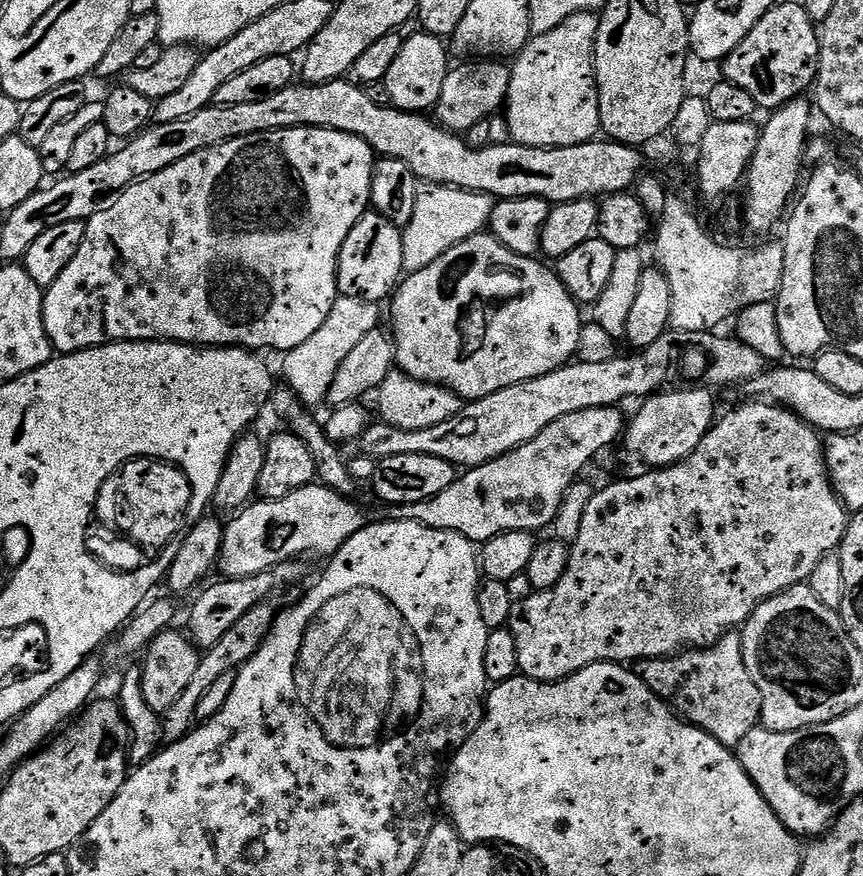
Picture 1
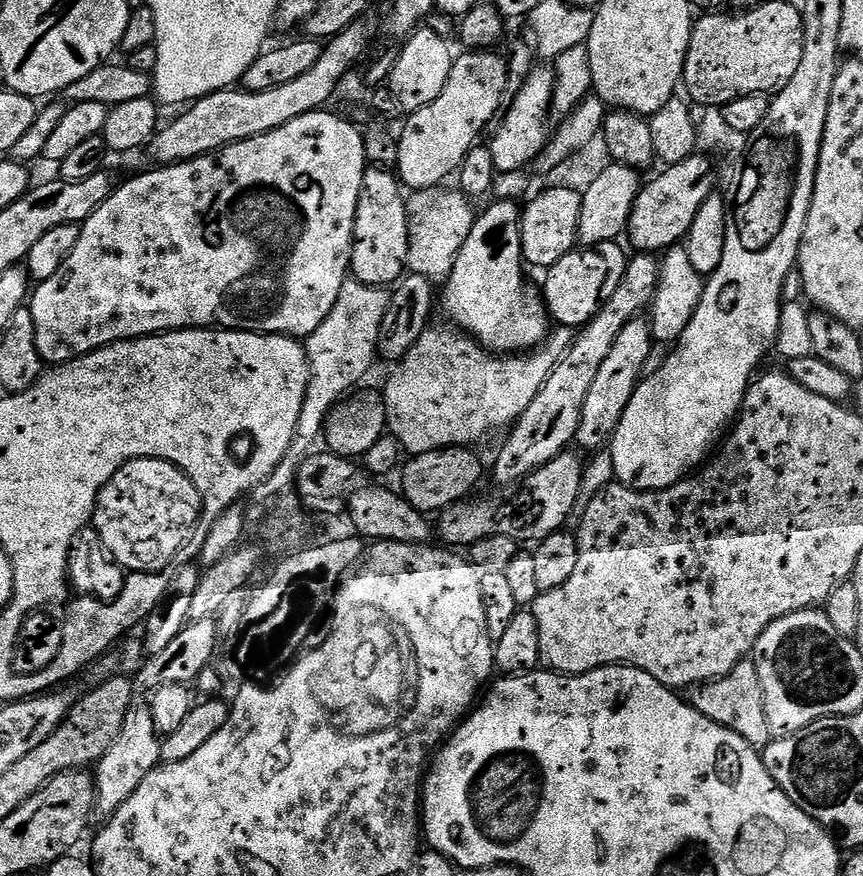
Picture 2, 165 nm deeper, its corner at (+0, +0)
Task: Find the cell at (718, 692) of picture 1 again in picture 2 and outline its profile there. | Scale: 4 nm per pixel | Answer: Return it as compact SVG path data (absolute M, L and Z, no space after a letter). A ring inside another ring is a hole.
M752 658L739 660L726 675L718 680L709 680L691 689L690 703L703 716L718 722L722 727L737 732L747 744L757 750L763 750L770 743L770 729L766 710L764 709L764 691L762 682L758 678L756 661Z

